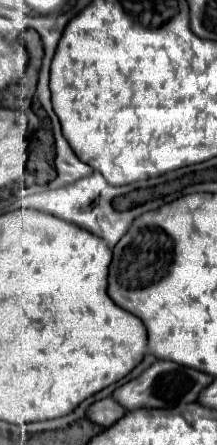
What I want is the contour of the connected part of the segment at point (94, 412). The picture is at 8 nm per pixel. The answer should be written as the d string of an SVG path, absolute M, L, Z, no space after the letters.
M106 397L106 399L100 399L96 403L92 403L86 411L86 417L92 421L92 423L98 423L102 427L110 427L112 423L116 423L122 415L126 413L124 407L120 407L114 399Z

